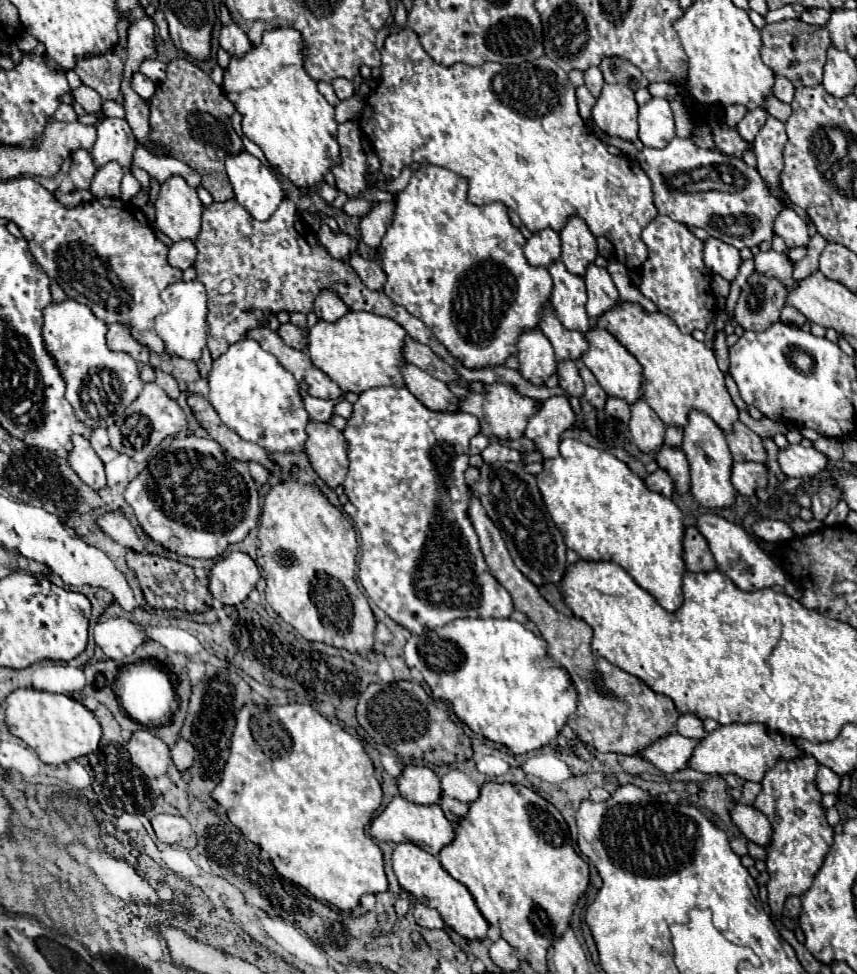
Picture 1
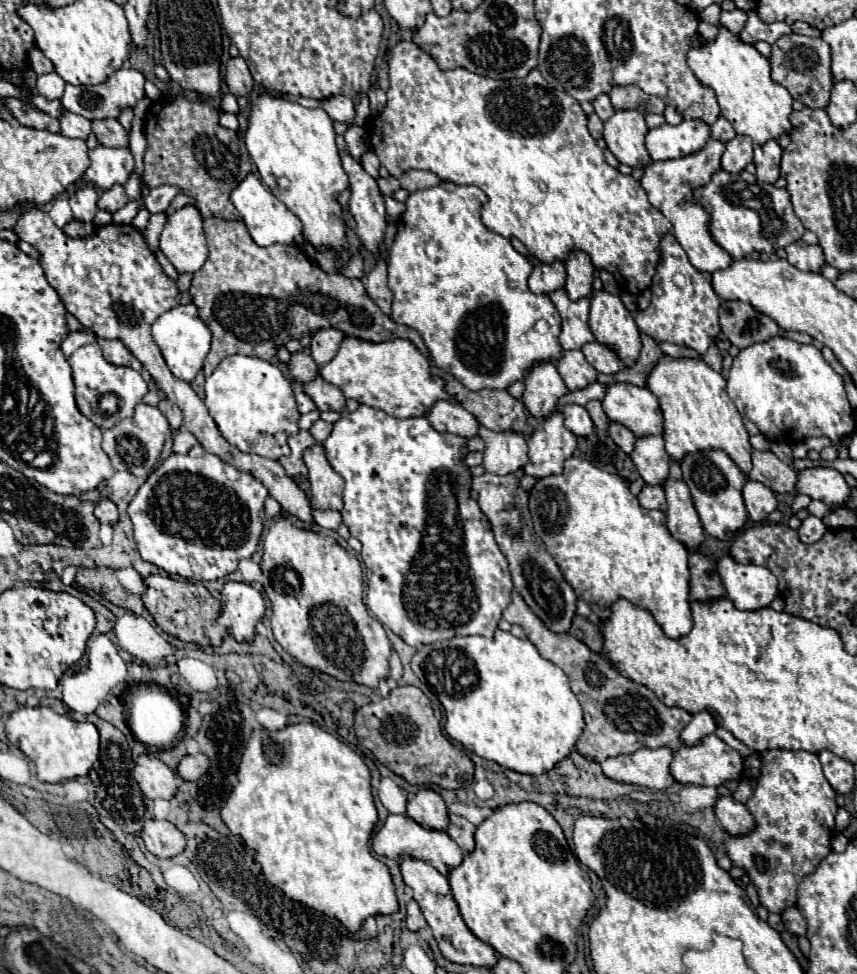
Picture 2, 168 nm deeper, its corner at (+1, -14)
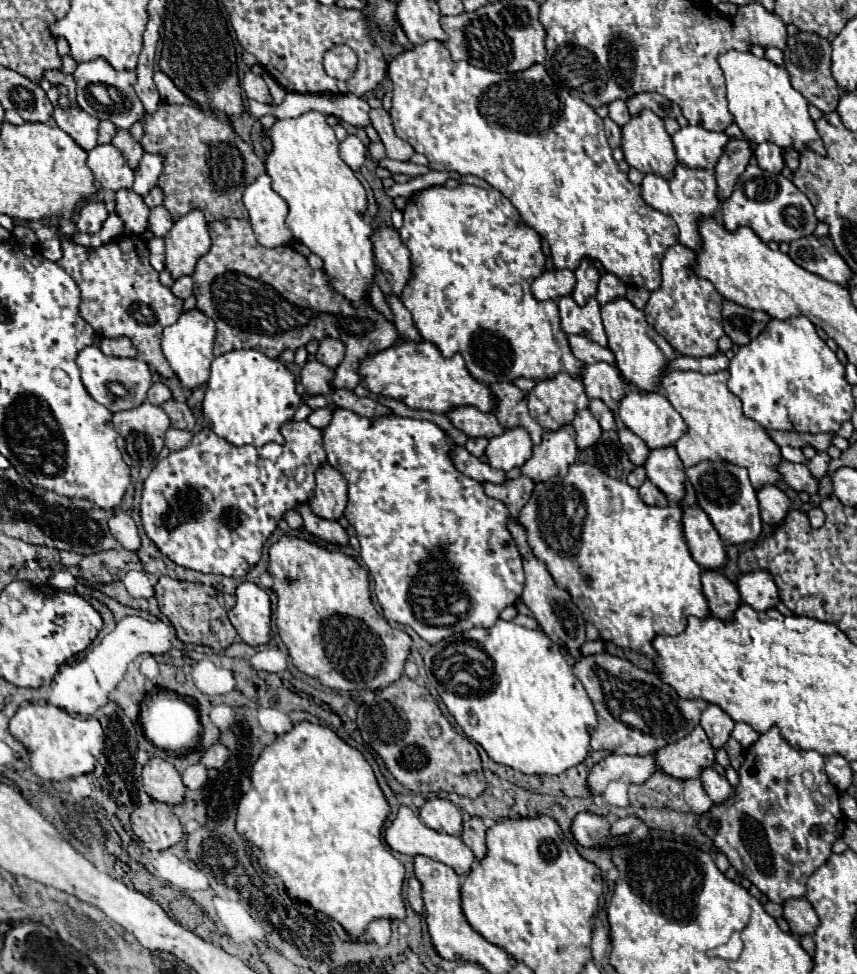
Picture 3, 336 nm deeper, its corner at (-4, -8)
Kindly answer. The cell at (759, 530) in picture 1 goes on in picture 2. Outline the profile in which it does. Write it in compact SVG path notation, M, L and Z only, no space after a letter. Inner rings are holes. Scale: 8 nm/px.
M808 516L808 518L802 522L802 526L800 526L800 530L798 530L798 536L800 536L800 540L802 540L804 544L812 544L818 542L818 540L826 534L826 530L828 530L828 528L822 524L820 518Z

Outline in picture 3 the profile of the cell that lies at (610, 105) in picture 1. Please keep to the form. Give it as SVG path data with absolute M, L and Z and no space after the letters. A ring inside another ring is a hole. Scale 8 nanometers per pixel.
M641 112L639 116L633 116L629 120L629 124L625 124L621 130L623 130L621 148L625 152L625 160L627 160L629 166L637 168L641 174L657 174L665 180L673 178L675 164L677 164L675 146L673 146L673 140L663 126L663 120L657 114Z

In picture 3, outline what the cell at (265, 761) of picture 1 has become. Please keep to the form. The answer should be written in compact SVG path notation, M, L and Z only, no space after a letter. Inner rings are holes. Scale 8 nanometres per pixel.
M299 722L291 732L277 736L253 764L253 788L243 796L237 808L237 832L257 856L259 866L273 880L281 882L291 898L323 912L357 938L367 924L377 918L403 920L405 904L401 898L405 868L387 850L381 832L391 812L377 778L363 754L343 742L333 730Z

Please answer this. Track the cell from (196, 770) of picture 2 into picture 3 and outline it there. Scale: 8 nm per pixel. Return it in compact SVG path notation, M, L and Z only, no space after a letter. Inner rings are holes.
M217 742L215 746L211 746L209 750L203 752L201 762L205 764L205 768L221 768L227 762L229 756L231 756L231 750L227 746L223 746L223 744Z

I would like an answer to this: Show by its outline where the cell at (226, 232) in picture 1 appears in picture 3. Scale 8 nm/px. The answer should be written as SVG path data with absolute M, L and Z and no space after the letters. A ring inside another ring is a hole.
M219 220L211 228L211 250L197 262L195 298L197 310L217 324L215 356L239 348L255 348L277 358L283 350L297 350L325 336L345 344L345 358L335 370L335 390L353 390L361 382L359 362L391 348L399 332L375 308L353 308L331 290L323 270L313 270L307 258L291 246L263 248L257 244L247 220ZM291 318L291 320L289 320Z

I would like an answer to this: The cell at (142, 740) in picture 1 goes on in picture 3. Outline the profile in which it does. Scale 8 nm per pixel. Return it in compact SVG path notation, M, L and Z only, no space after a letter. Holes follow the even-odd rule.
M157 756L151 758L143 766L141 780L143 780L145 792L153 800L165 802L165 804L181 804L183 802L185 784L181 782L181 776L175 770L175 766L171 766L163 758L157 758Z

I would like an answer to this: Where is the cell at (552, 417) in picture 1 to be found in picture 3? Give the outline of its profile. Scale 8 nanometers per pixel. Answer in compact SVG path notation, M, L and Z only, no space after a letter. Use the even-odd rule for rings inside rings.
M567 424L557 432L545 432L543 442L533 448L533 456L521 466L521 472L533 482L545 482L553 476L565 476L575 458L575 430Z

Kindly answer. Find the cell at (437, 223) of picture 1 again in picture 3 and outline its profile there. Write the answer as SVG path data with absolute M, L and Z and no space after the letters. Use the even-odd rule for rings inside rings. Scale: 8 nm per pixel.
M459 184L455 188L447 188L447 186L431 186L425 188L417 194L411 196L407 208L403 210L403 226L399 230L399 238L401 242L407 246L407 250L411 252L411 266L413 266L413 278L409 280L407 288L403 290L401 302L405 304L405 308L413 314L413 320L421 332L421 336L429 342L433 342L441 354L445 358L451 358L455 352L461 352L467 364L467 370L471 372L471 376L479 382L485 384L495 384L495 382L513 382L515 378L533 378L533 380L549 380L553 376L557 376L559 372L565 372L573 378L581 378L581 372L585 368L585 364L581 360L577 360L569 348L567 342L567 334L561 330L559 326L559 310L557 304L553 300L547 302L539 302L535 300L535 296L531 294L531 284L535 278L539 278L545 272L545 256L541 252L541 236L529 228L527 224L521 222L519 212L513 208L513 204L495 188L477 188L471 184Z

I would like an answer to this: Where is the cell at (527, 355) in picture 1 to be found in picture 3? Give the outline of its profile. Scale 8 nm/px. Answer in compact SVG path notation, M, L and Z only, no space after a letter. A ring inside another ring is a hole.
M567 374L539 380L529 392L529 412L545 430L559 430L571 424L575 412L589 406L583 382Z

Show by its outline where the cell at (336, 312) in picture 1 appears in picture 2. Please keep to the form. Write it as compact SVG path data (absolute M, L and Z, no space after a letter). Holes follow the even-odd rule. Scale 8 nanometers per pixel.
M322 328L312 336L312 358L318 366L330 362L330 358L334 358L334 354L338 352L338 346L342 342L344 334L336 328Z

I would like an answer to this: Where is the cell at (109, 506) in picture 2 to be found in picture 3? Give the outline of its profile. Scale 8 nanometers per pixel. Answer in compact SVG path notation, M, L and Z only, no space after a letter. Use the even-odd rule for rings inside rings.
M115 510L115 514L109 520L109 528L111 534L117 538L117 542L129 550L129 552L137 552L141 548L141 538L137 532L137 526L133 522L133 518L123 512L123 510Z

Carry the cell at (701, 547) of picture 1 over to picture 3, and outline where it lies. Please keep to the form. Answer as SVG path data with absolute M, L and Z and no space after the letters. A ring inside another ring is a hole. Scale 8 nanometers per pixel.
M705 570L701 576L701 582L703 582L703 594L709 602L711 616L731 622L735 610L741 604L737 586L733 582L729 582L723 576L723 572L713 572L713 570Z

